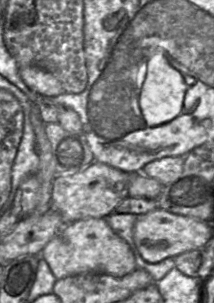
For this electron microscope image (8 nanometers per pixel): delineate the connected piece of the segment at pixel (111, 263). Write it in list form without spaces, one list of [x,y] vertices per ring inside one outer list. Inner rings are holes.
[[[86,218],[66,224],[47,243],[40,256],[47,262],[56,279],[90,272],[123,277],[137,268],[133,251],[110,228],[107,218]]]

